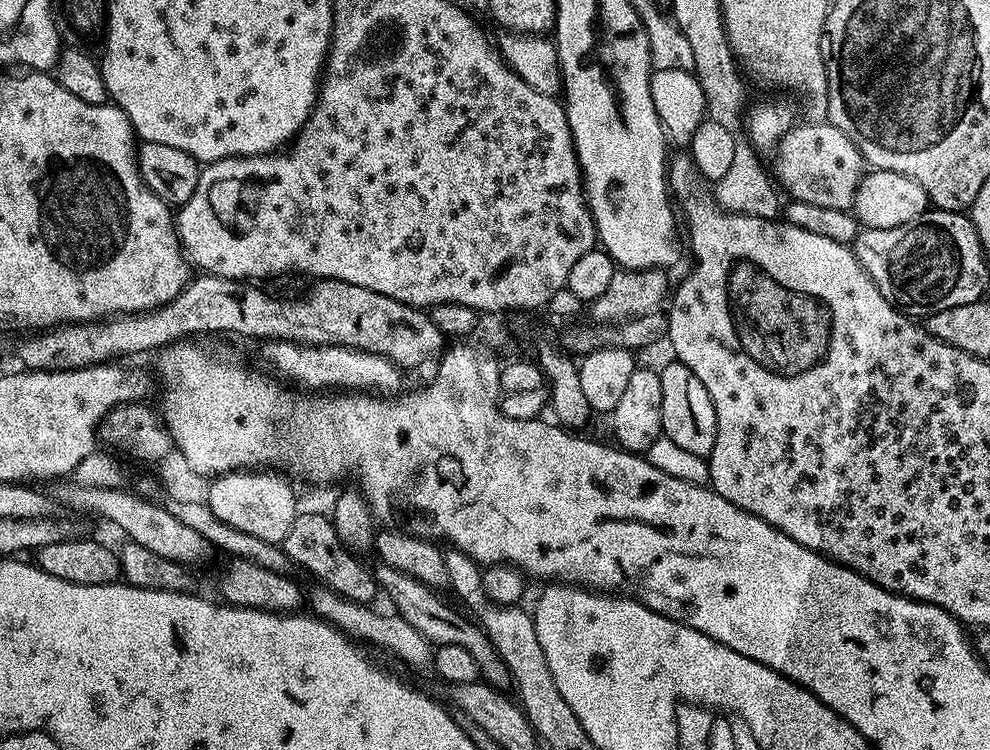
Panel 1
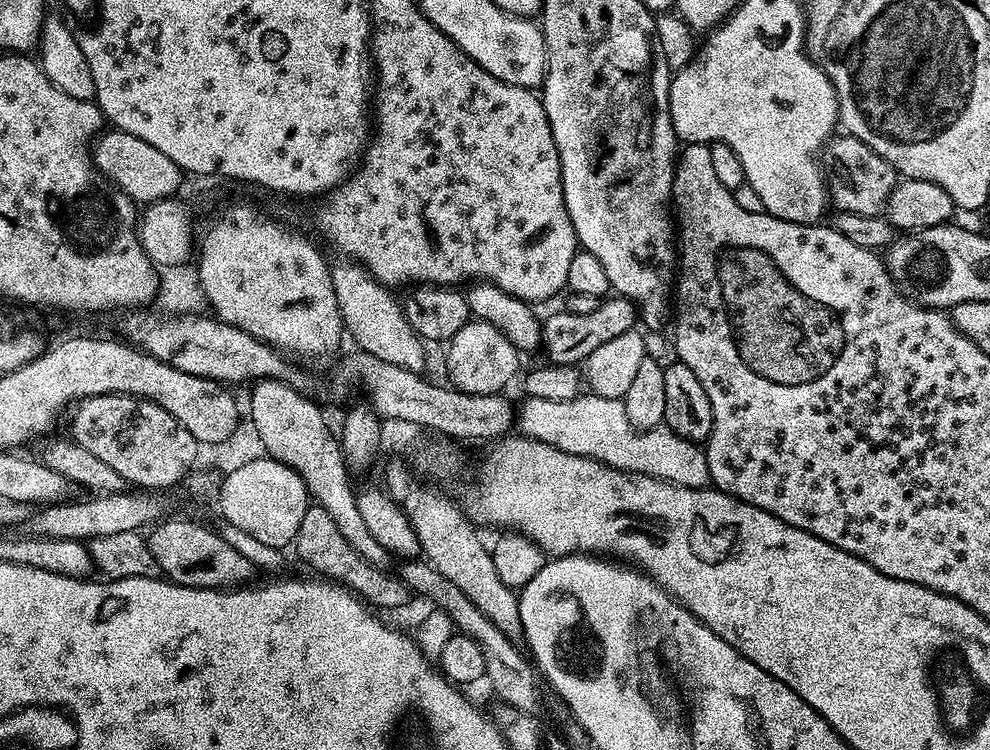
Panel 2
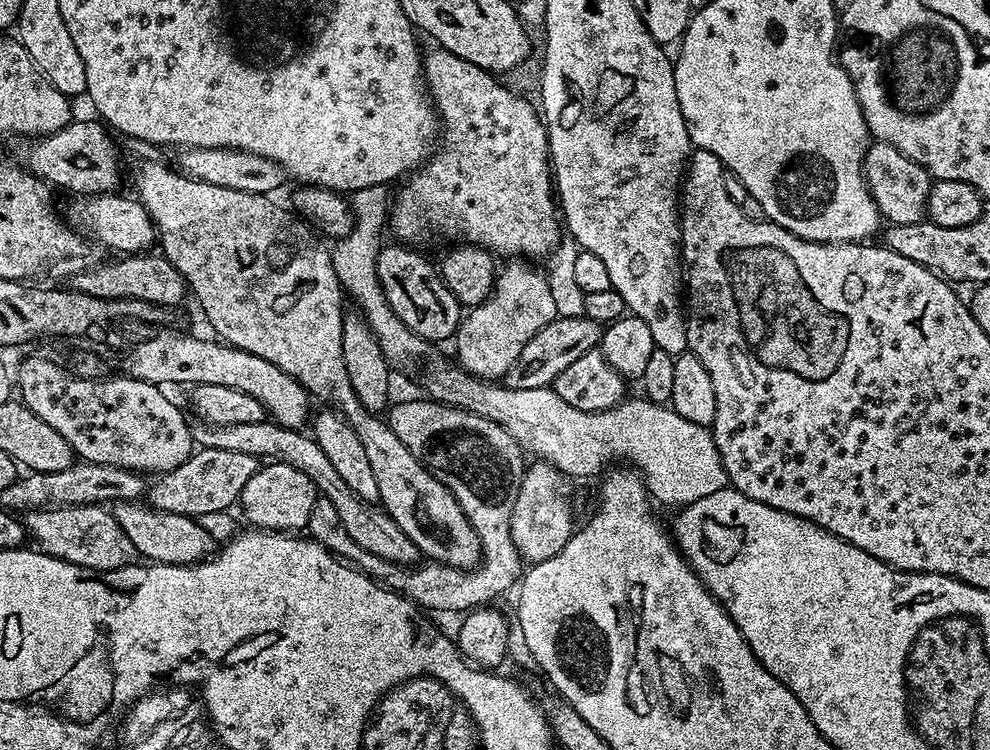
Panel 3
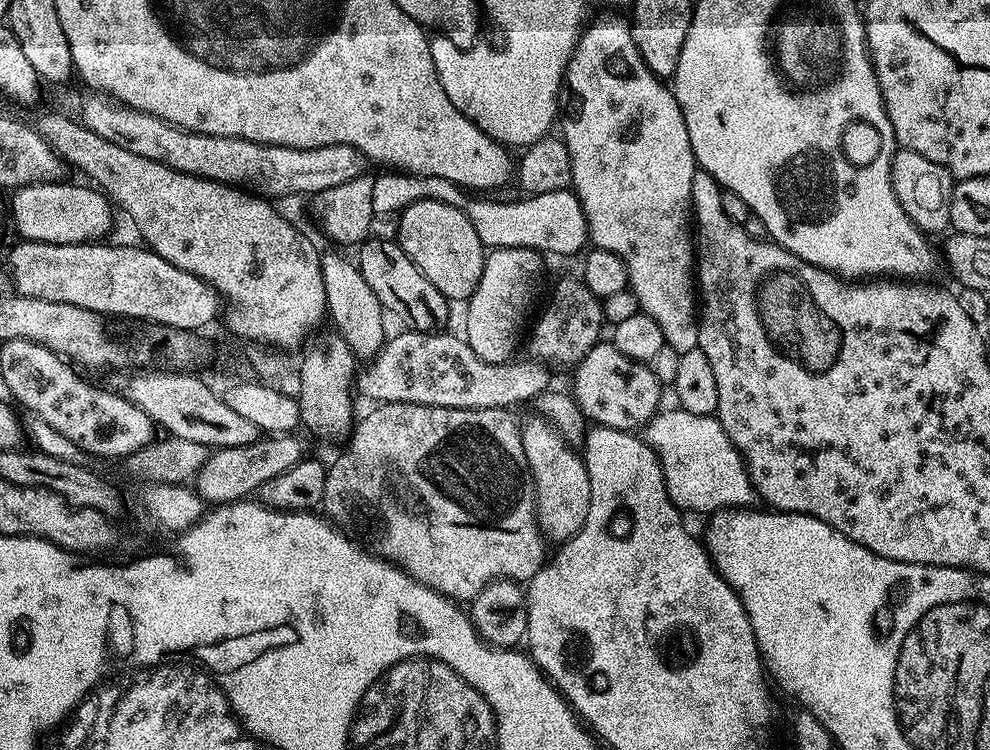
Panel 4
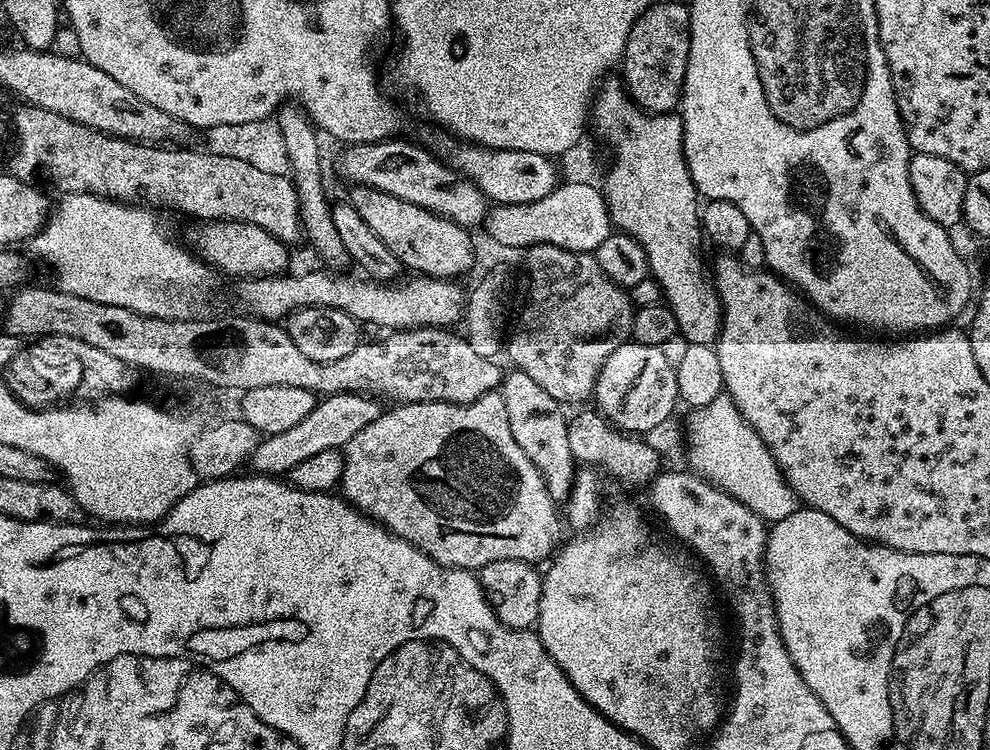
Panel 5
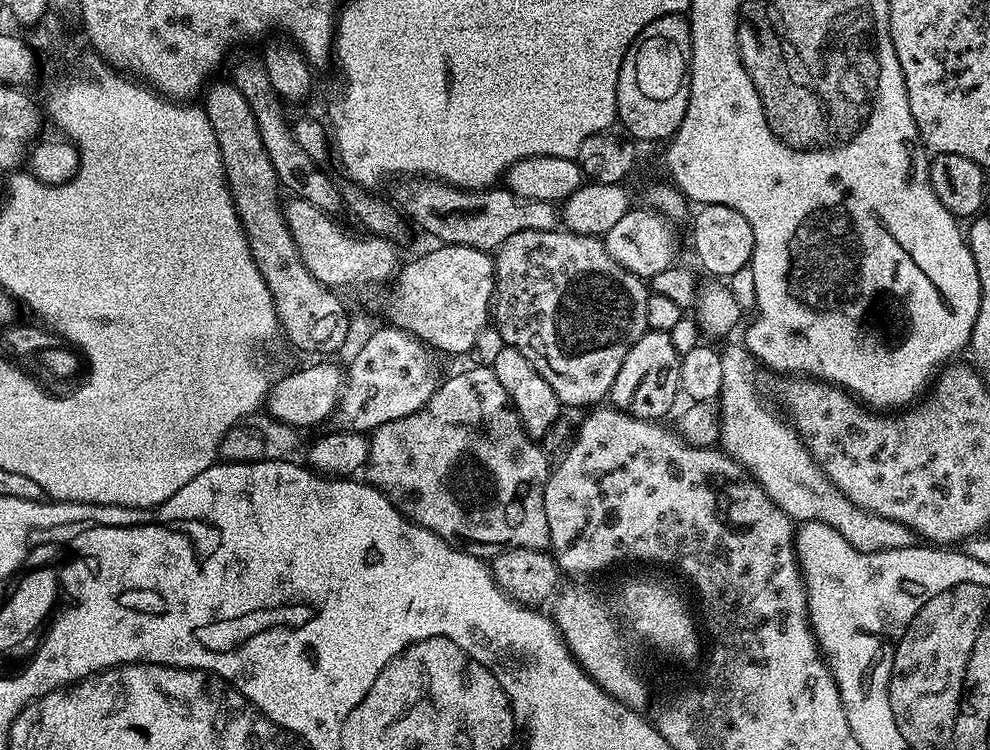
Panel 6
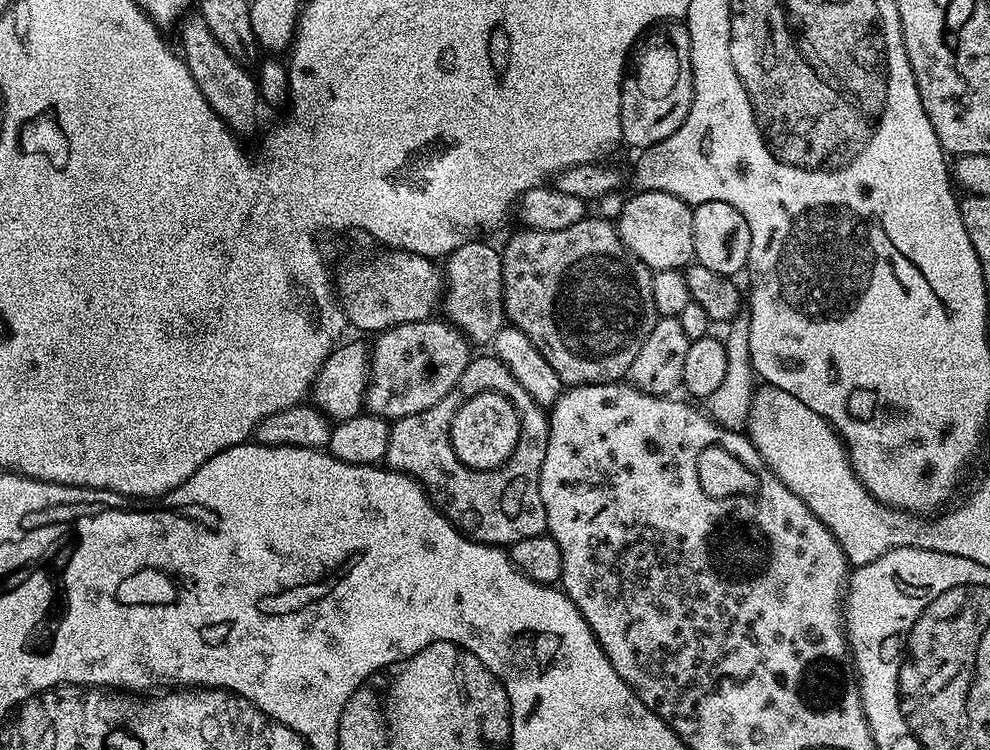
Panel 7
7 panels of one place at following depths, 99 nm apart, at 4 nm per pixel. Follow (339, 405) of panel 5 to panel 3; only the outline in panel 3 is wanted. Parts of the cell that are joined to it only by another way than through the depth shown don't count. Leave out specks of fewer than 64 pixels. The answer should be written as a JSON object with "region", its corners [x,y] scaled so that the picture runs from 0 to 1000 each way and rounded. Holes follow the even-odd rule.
{"region":[[[199,596],[188,616],[165,631],[156,645],[147,651],[147,671],[161,683],[184,685],[200,691],[204,685],[229,683],[241,668],[244,653],[253,637],[265,623],[264,615],[253,605],[237,600]]]}

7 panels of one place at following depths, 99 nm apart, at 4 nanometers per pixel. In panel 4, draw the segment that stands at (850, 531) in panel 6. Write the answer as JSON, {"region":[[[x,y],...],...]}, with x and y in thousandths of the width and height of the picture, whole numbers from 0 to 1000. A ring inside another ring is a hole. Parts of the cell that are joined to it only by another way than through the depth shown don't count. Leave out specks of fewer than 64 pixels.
{"region":[[[679,541],[676,549],[664,549],[651,567],[648,580],[667,612],[675,663],[684,677],[718,685],[724,680],[756,677],[759,667],[765,665],[752,612],[722,553],[697,552],[691,544]]]}

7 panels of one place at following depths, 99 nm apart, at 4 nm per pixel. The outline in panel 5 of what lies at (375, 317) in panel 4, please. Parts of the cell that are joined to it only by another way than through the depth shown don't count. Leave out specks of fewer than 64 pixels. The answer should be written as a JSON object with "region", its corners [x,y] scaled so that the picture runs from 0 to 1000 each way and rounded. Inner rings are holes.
{"region":[[[292,136],[280,145],[277,156],[281,168],[284,169],[286,188],[289,189],[289,201],[292,207],[294,224],[293,239],[303,271],[303,291],[309,320],[315,324],[315,331],[328,347],[330,356],[335,360],[347,360],[354,352],[354,345],[341,315],[340,303],[337,301],[335,289],[335,272],[327,257],[327,229],[323,225],[323,187],[321,172],[316,165],[311,151],[303,143],[302,137]]]}

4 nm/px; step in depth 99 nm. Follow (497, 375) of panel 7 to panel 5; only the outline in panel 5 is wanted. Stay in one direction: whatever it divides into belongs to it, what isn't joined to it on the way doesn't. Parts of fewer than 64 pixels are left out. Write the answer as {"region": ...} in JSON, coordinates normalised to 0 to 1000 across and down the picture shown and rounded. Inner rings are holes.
{"region":[[[504,521],[493,523],[487,531],[474,539],[426,536],[425,539],[400,539],[393,544],[396,544],[393,549],[392,545],[385,548],[384,555],[378,557],[378,563],[374,563],[374,568],[362,573],[362,579],[358,579],[358,584],[354,584],[354,589],[345,599],[347,620],[341,651],[353,672],[357,672],[368,687],[387,699],[402,717],[406,717],[417,725],[422,733],[426,733],[435,747],[442,749],[448,757],[483,760],[487,755],[491,755],[491,749],[507,749],[507,744],[544,753],[545,747],[553,748],[563,735],[564,727],[567,724],[566,699],[568,704],[567,684],[566,688],[562,684],[563,668],[556,664],[556,659],[552,653],[552,643],[547,637],[543,621],[539,621],[539,616],[535,611],[531,611],[527,595],[523,595],[523,589],[519,589],[519,579],[515,579],[515,557],[511,557],[511,536]]]}

